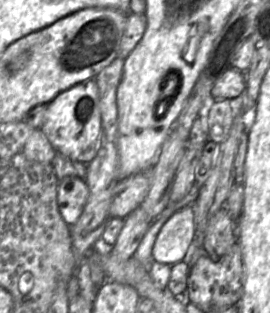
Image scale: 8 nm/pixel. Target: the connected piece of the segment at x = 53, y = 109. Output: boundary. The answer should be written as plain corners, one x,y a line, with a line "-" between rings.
89,79
58,94
47,104
40,129
56,153
88,165
96,155
101,133
99,91
96,81

